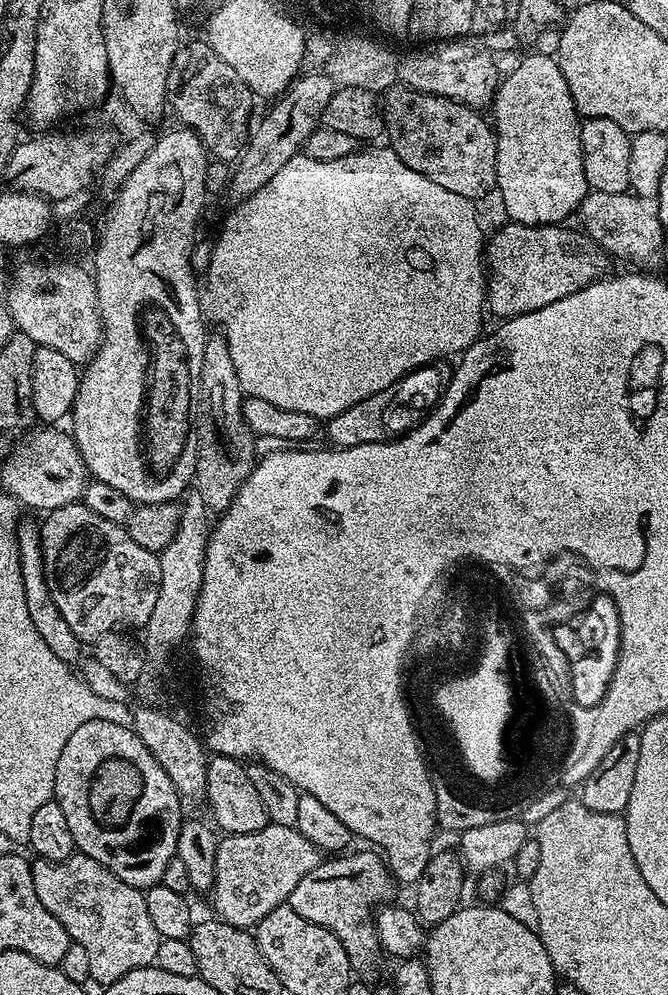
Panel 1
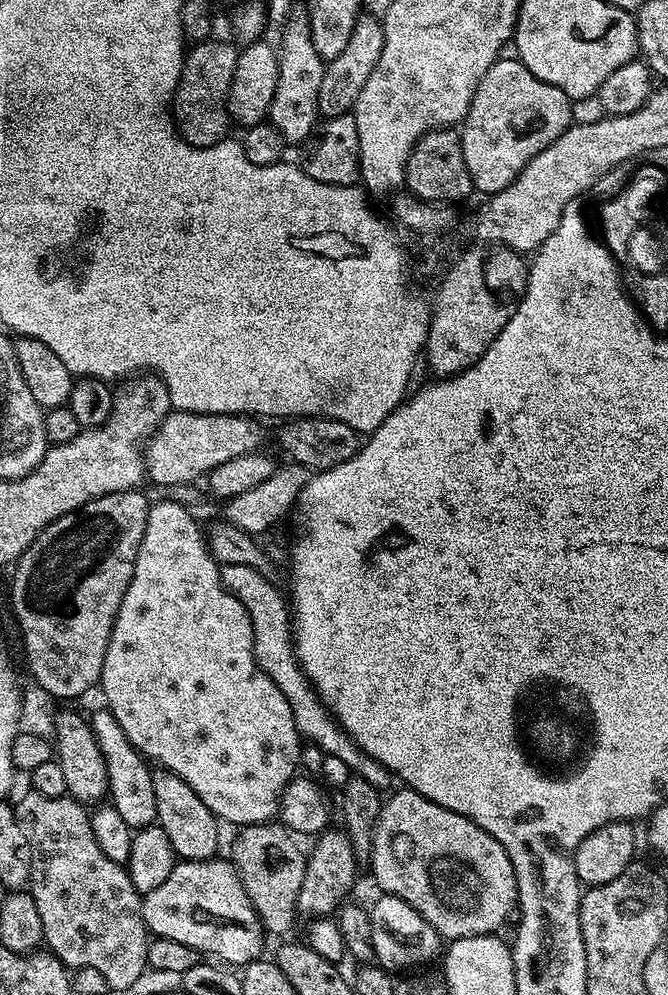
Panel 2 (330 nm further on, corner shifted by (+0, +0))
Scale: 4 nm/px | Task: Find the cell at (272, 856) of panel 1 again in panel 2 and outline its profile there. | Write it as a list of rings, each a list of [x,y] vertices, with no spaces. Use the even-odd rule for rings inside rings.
[[[213,858],[211,860],[180,860],[170,870],[170,878],[157,886],[155,890],[143,893],[142,907],[144,910],[144,925],[149,933],[156,938],[170,938],[174,942],[182,942],[182,946],[190,946],[197,954],[215,958],[228,966],[243,966],[252,960],[261,959],[266,933],[259,916],[248,902],[248,895],[236,872],[236,865],[231,859]]]

